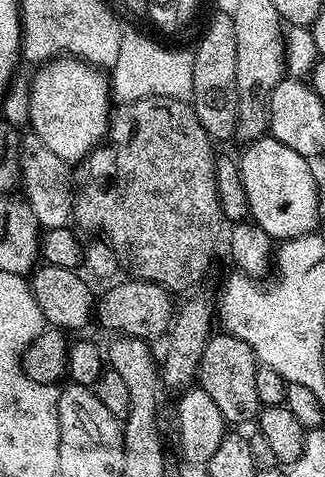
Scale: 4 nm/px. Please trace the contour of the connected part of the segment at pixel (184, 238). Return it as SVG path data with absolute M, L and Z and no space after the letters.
M144 97L143 99L139 99L138 101L126 101L124 103L118 104L116 108L112 110L111 116L109 118L109 131L104 141L101 142L100 145L97 146L96 149L93 150L92 153L89 154L87 158L87 166L89 165L89 169L85 169L80 174L79 172L76 174L75 181L75 221L78 221L79 224L82 225L85 229L98 229L100 236L104 238L104 240L108 241L110 248L115 251L115 255L117 256L118 261L121 262L122 270L131 272L130 274L136 275L140 280L150 281L151 283L155 283L156 285L162 285L163 288L172 291L174 294L181 293L184 294L186 291L184 289L189 289L192 285L197 285L201 281L201 276L204 275L205 272L209 269L209 260L213 257L213 244L217 241L217 228L220 225L223 225L223 218L221 215L221 208L219 207L219 197L217 195L217 188L215 187L215 152L213 153L213 148L215 148L214 142L207 135L207 131L203 131L203 123L199 123L199 119L195 115L195 111L193 110L192 104L188 100L182 99L180 97Z

